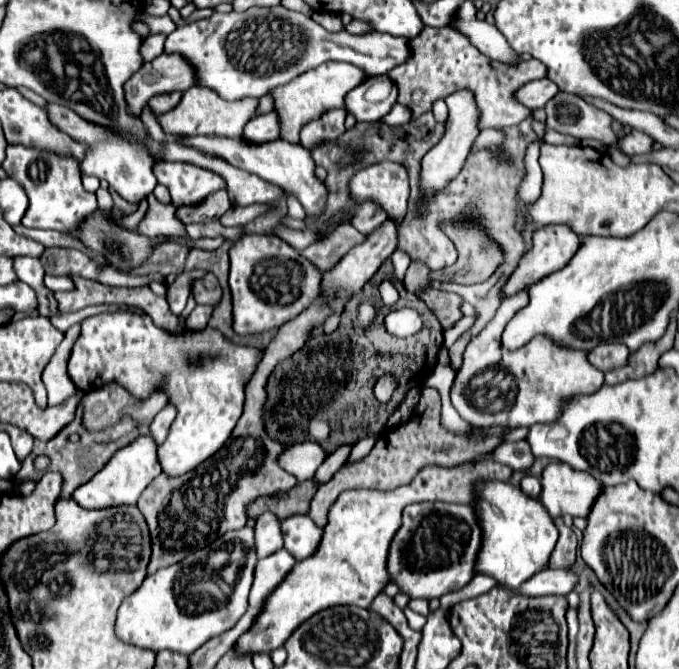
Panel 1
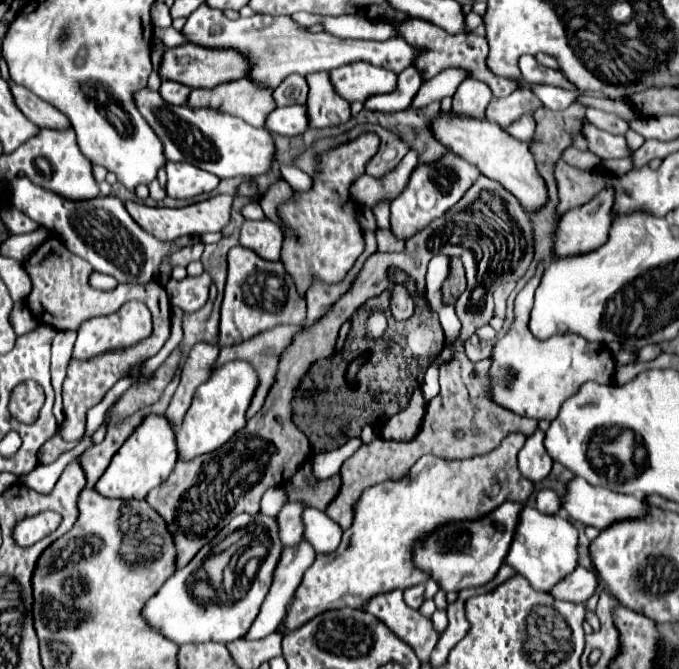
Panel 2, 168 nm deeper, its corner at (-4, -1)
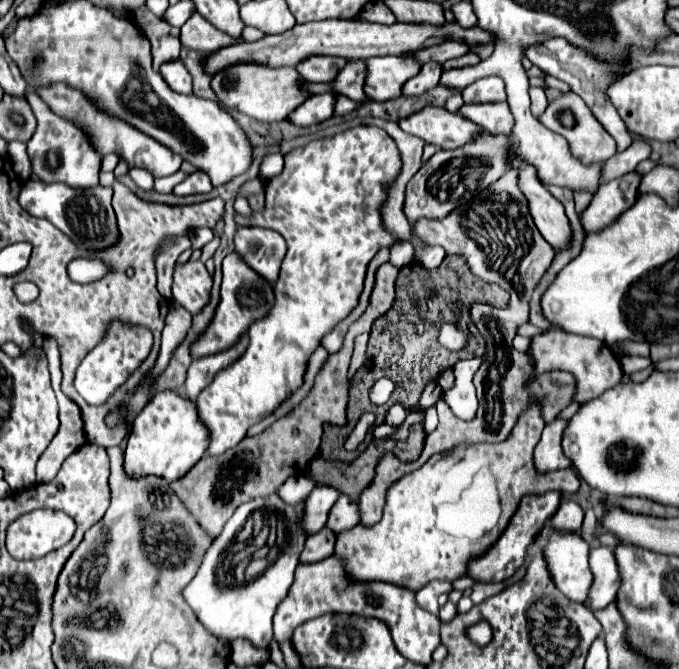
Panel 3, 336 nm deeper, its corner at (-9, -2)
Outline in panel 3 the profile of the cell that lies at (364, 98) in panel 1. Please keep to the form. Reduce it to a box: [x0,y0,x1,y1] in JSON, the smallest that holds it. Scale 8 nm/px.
[403,62,443,96]

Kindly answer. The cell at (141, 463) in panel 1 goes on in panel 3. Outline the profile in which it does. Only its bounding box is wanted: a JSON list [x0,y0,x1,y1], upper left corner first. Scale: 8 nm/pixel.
[125,392,209,482]

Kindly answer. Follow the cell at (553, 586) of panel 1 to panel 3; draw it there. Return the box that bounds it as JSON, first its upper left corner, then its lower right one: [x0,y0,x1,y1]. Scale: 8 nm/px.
[587,544,621,610]

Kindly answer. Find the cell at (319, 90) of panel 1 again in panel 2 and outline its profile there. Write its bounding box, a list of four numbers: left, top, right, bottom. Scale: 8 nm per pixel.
[330,61,396,103]

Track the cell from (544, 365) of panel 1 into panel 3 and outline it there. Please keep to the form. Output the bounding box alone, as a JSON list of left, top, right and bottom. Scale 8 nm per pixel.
[529,330,623,404]

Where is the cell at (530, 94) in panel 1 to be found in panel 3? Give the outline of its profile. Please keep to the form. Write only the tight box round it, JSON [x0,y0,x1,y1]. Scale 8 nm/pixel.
[459,102,513,134]

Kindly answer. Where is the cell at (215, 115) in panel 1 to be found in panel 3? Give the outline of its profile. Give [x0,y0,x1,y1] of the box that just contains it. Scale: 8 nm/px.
[211,62,309,122]

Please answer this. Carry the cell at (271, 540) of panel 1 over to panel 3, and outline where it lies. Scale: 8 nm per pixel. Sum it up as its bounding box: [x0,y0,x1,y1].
[303,486,341,534]

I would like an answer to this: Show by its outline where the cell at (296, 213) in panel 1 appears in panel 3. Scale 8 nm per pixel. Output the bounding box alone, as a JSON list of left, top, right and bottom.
[259,152,283,180]

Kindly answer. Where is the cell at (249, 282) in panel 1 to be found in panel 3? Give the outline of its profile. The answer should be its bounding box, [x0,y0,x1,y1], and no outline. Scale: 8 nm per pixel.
[191,252,275,360]

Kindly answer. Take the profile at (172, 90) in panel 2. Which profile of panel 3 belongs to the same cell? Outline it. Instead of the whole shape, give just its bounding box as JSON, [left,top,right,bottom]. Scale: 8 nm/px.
[159,60,191,94]

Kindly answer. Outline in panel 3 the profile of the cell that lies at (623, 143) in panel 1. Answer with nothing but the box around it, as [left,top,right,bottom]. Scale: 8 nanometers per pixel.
[539,92,615,164]

